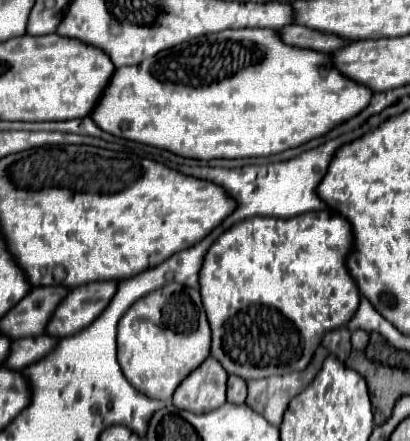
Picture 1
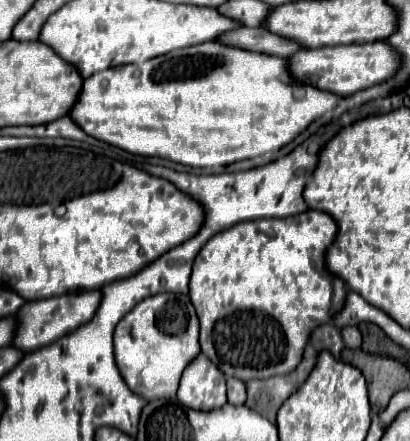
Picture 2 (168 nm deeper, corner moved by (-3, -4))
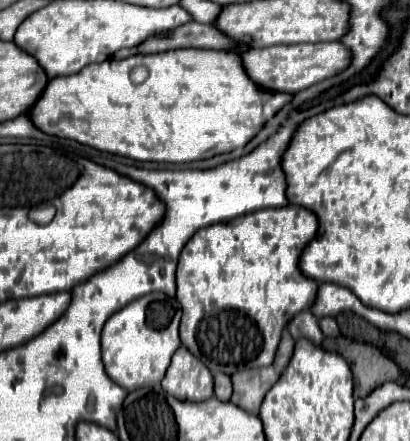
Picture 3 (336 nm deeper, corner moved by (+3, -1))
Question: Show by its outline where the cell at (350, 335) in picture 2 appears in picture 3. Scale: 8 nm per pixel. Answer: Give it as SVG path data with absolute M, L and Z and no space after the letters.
M322 317L320 319L320 329L326 337L338 337L340 335L340 329L338 329L338 323L334 317Z

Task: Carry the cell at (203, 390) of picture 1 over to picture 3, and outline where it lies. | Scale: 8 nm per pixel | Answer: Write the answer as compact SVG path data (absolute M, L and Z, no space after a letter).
M186 347L176 349L162 381L166 393L184 401L206 401L214 395L214 381L208 367L196 361Z

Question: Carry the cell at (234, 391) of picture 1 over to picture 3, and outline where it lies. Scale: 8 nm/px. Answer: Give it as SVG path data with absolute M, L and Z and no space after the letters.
M216 373L216 375L214 375L214 395L216 395L220 401L230 401L232 381L230 381L228 375L224 375L224 373Z

